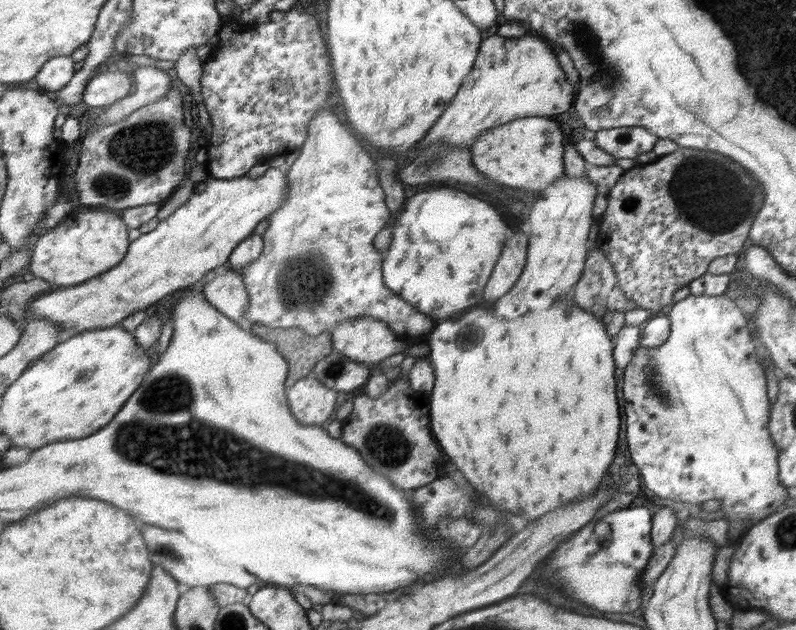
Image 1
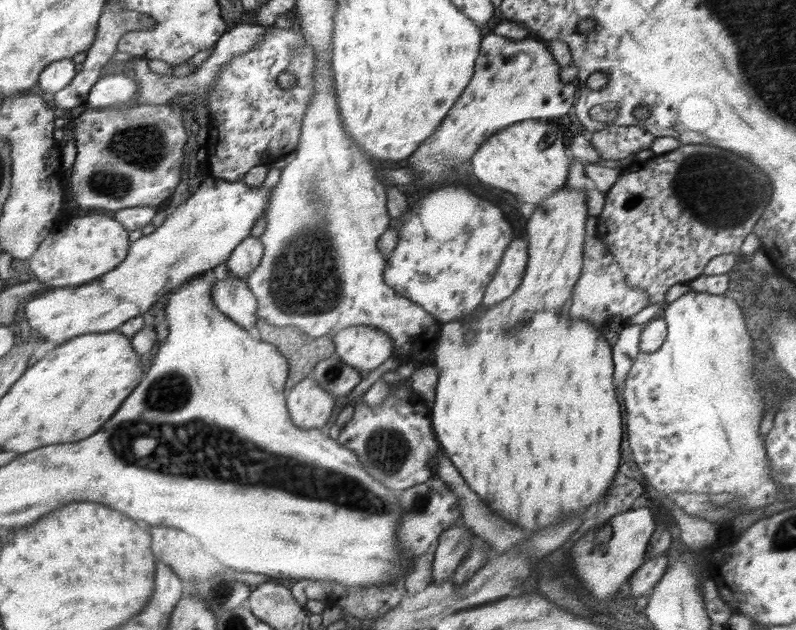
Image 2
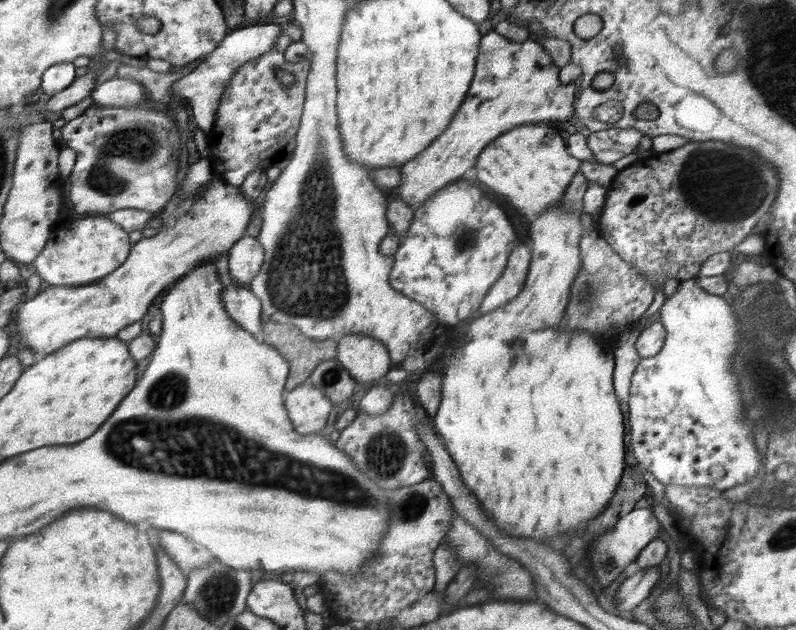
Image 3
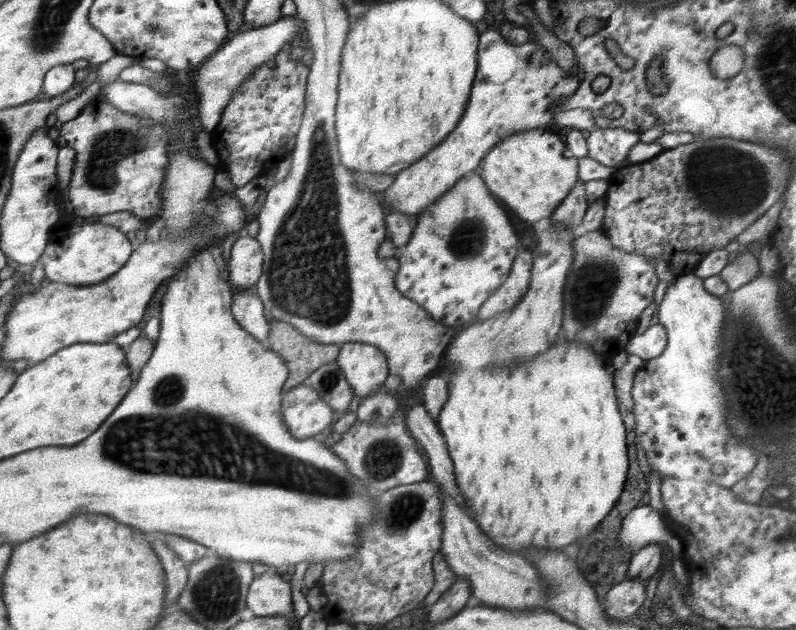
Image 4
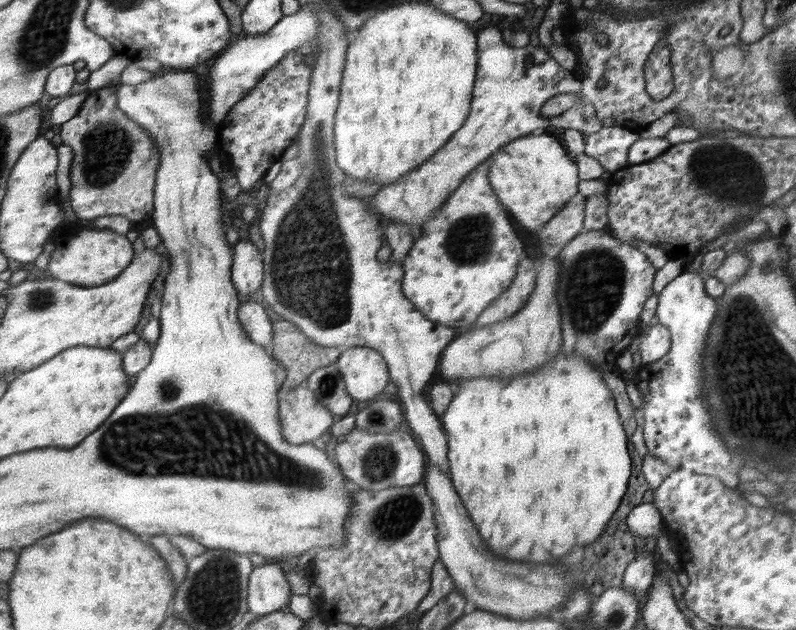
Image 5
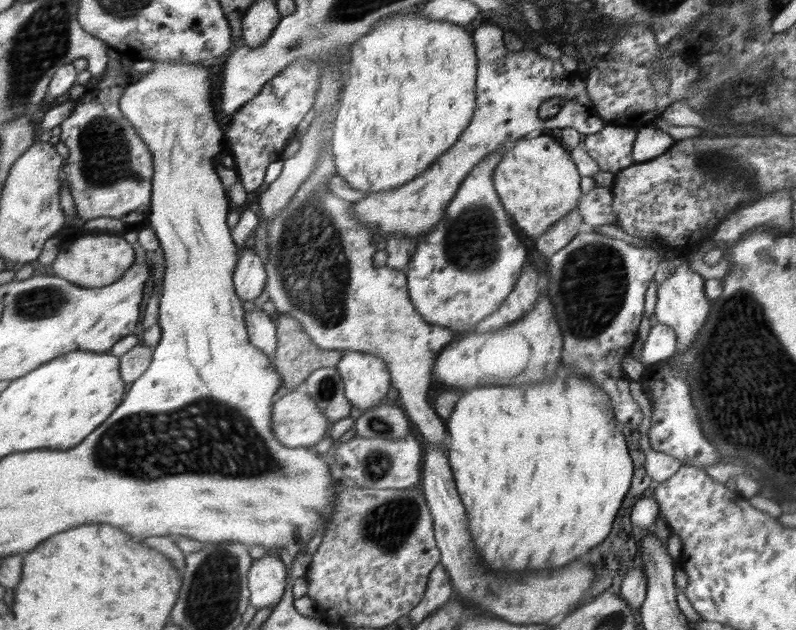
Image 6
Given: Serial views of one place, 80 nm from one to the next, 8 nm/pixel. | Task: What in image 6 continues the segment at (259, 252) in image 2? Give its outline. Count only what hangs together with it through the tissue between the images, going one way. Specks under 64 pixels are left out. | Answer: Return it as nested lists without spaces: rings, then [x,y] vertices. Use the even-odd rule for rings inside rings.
[[[243,245],[239,264],[235,268],[235,285],[239,298],[256,300],[262,294],[266,279],[265,264],[254,252],[253,246]]]

